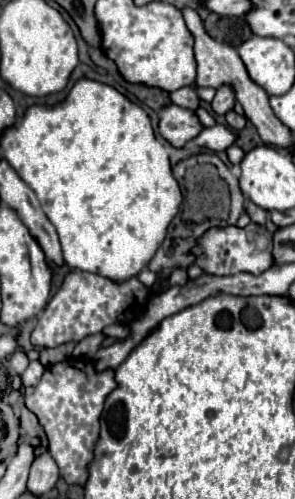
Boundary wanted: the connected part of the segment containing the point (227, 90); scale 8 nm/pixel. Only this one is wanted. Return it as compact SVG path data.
M221 85L217 89L217 95L215 95L213 103L211 103L213 111L217 115L225 115L227 111L233 109L233 105L235 105L235 91L233 91L233 87L231 85Z

